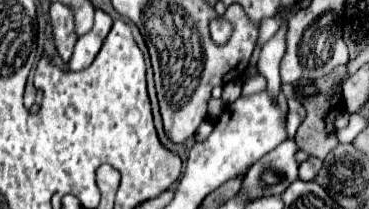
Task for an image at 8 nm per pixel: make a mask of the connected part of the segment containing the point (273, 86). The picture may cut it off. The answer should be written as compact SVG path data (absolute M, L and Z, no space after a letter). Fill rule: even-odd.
M285 25L275 33L275 37L271 37L259 55L257 67L259 73L263 77L267 77L267 91L270 97L277 101L279 93L281 93L281 79L279 79L279 61L285 53Z

